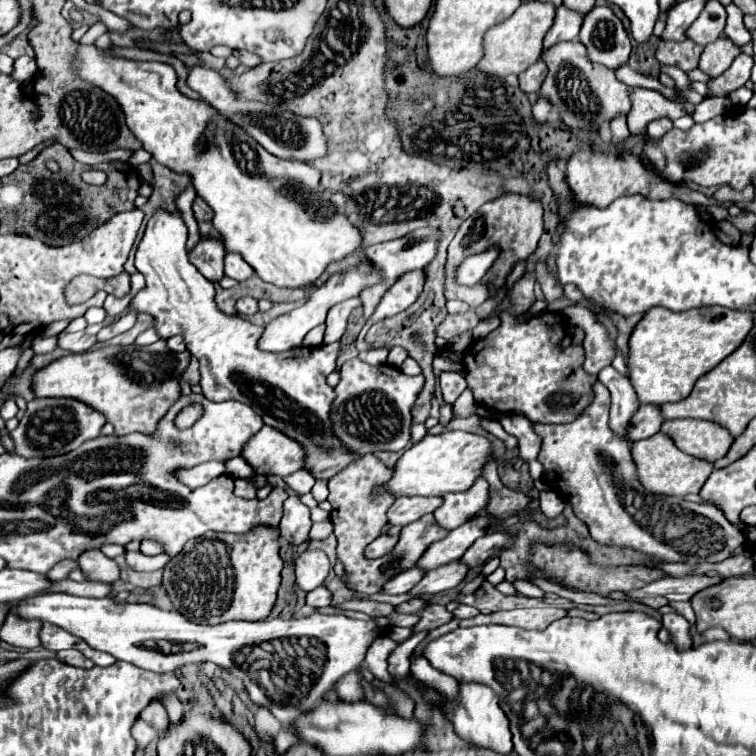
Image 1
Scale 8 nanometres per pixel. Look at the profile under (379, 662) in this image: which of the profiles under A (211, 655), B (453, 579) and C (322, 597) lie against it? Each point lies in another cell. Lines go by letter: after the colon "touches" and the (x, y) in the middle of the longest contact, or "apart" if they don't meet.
A: touches (370, 645)
B: apart
C: apart

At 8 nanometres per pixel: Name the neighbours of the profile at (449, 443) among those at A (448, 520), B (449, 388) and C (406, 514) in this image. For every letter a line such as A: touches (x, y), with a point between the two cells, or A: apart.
A: touches (463, 490)
B: apart
C: touches (419, 495)

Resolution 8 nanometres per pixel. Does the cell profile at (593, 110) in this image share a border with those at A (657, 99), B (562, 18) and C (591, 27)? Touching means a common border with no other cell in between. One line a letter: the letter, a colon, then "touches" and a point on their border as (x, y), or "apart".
A: touches (630, 100)
B: touches (560, 41)
C: touches (593, 60)

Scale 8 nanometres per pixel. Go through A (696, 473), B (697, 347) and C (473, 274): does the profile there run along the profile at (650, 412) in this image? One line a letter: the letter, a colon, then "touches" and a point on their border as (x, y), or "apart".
A: touches (645, 438)
B: touches (649, 404)
C: apart

